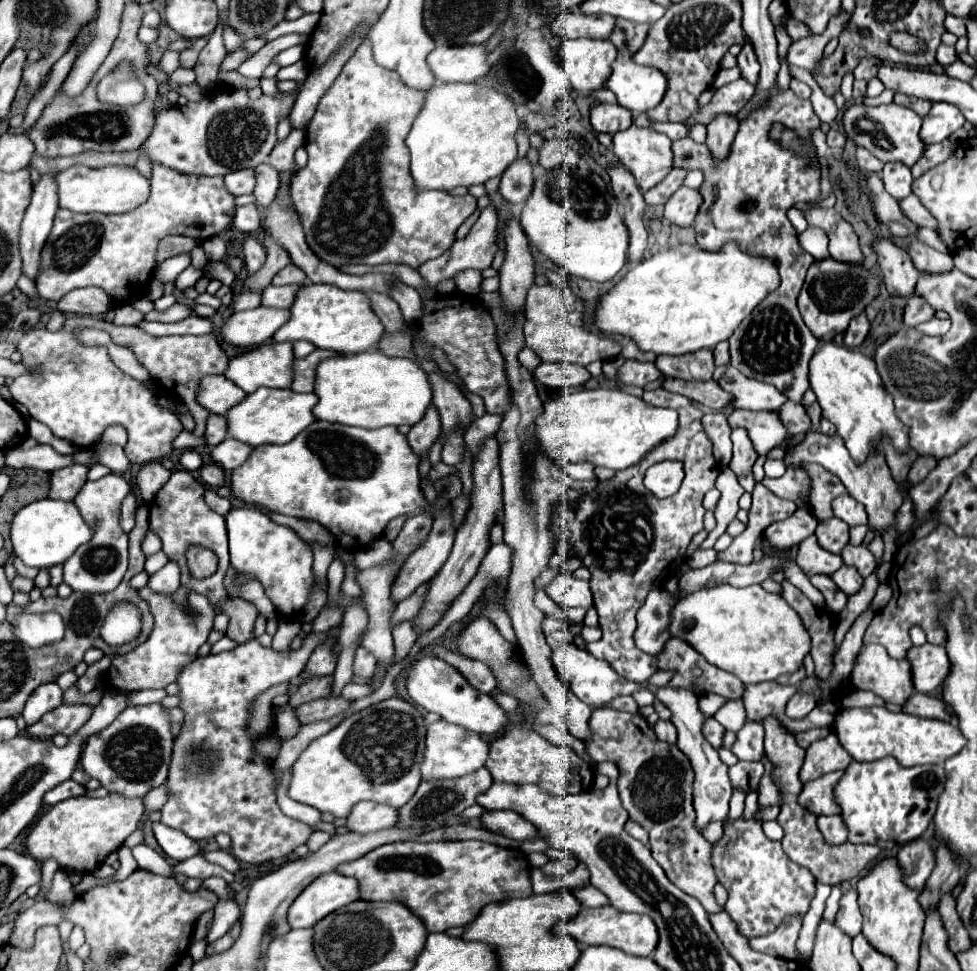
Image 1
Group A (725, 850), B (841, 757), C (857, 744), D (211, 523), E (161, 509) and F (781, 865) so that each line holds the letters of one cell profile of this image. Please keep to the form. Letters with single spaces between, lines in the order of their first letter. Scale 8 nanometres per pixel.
A F
B
C
D E

